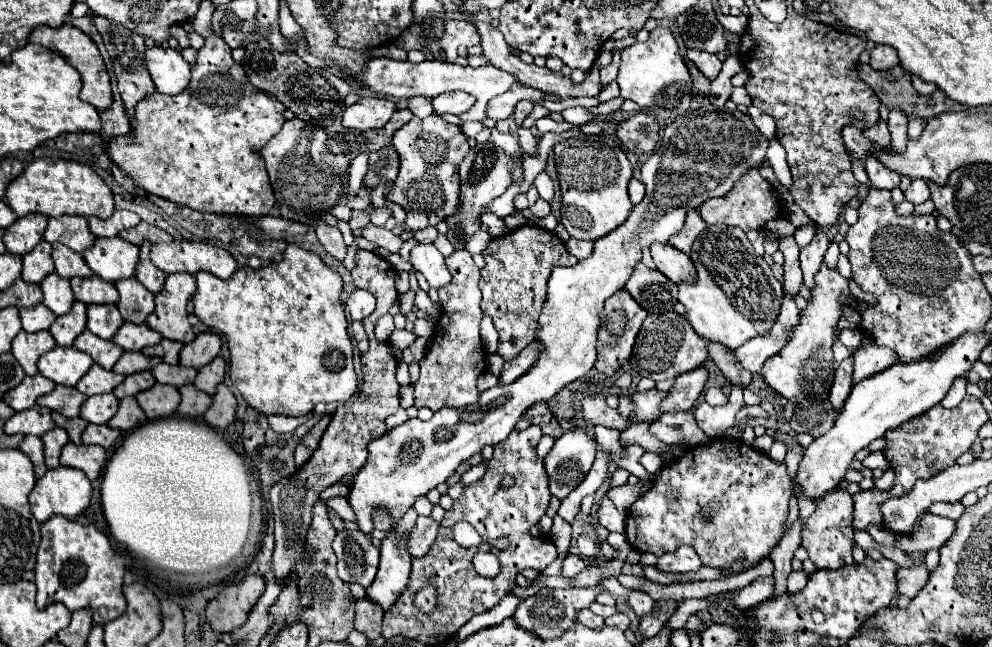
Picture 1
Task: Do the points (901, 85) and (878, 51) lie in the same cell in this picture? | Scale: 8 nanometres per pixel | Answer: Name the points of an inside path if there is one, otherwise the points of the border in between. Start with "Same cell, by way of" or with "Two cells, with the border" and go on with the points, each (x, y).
Two cells, with the border (869, 64), (869, 66), (871, 66), (873, 70), (878, 71), (890, 70), (891, 68), (895, 68), (895, 66), (900, 65)

